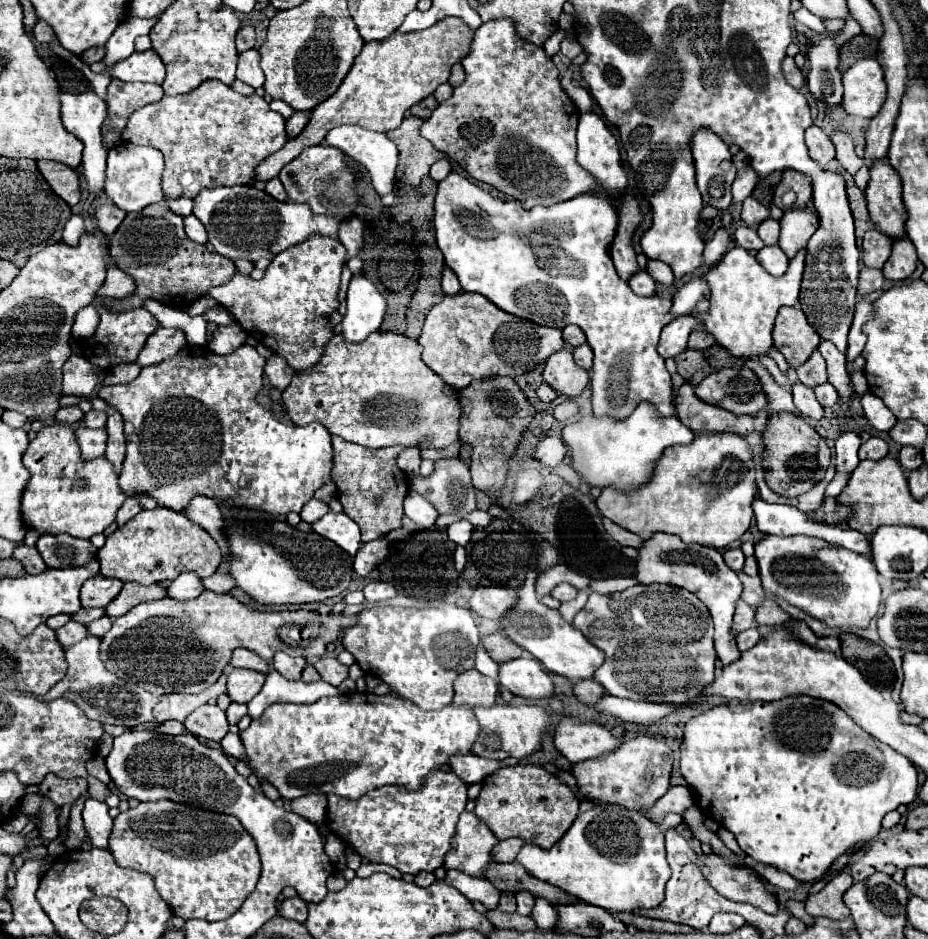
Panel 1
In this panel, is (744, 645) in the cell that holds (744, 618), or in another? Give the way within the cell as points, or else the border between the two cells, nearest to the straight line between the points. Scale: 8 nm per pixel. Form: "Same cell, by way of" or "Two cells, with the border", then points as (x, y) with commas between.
Two cells, with the border (735, 633), (746, 631), (747, 629), (756, 626)

